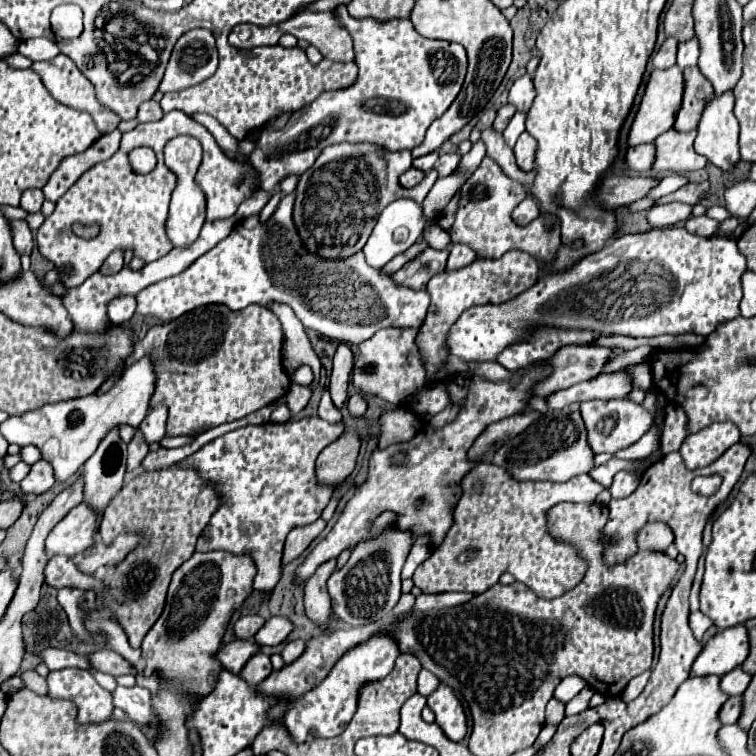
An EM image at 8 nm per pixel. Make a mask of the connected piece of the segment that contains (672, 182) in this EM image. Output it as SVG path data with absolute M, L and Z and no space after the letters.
M673 174L673 176L667 176L661 180L661 184L657 188L653 188L649 192L649 198L661 198L661 196L667 196L675 190L679 190L681 186L685 186L689 180L685 176L679 176L679 174Z

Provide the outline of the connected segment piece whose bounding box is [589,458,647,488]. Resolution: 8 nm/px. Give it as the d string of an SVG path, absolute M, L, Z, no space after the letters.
M611 458L609 462L605 462L605 464L601 464L601 466L595 466L591 472L589 472L589 476L595 480L595 482L599 482L601 486L605 486L605 488L609 488L611 486L611 482L613 482L613 476L617 474L617 472L621 472L621 470L639 470L639 468L647 468L647 464L643 462L643 460L619 460L619 458Z

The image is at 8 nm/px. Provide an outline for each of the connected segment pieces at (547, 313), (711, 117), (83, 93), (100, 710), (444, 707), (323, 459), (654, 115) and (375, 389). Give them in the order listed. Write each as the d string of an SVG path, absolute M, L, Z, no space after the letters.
M729 218L723 222L721 236L699 238L689 234L683 226L651 230L645 234L625 234L615 238L603 250L585 256L565 272L551 272L543 276L533 288L517 298L493 306L473 306L465 310L461 318L451 326L447 334L447 348L453 356L463 360L495 360L497 354L511 342L523 340L529 330L537 326L579 328L597 330L601 334L630 337L655 337L659 334L711 334L715 326L739 316L741 300L741 274L747 270L745 256L737 250L737 242L727 238L727 232L735 230L739 222Z
M733 92L715 96L703 110L697 126L695 150L709 158L717 168L731 172L740 161L740 126L733 114Z
M59 54L59 56L55 56L53 60L47 60L47 62L35 62L31 68L41 76L45 88L49 90L49 94L57 102L61 102L65 106L71 106L75 110L81 110L81 112L89 112L93 116L93 120L95 120L95 124L97 124L97 128L99 128L101 134L109 134L109 132L113 132L119 126L121 118L113 110L109 110L101 102L97 102L93 84L79 72L79 68L75 66L75 62L71 58L67 58L65 54Z
M63 668L47 676L49 696L65 698L77 704L79 722L105 722L113 712L113 700L89 670Z
M441 682L437 690L427 696L427 706L435 712L435 722L445 736L451 742L461 742L467 734L467 716L459 698L455 696L455 690Z
M345 432L329 444L317 458L317 478L321 484L339 486L355 468L361 438L357 432Z
M671 66L667 70L653 70L649 84L645 88L643 100L641 100L641 108L635 116L635 122L631 126L629 132L629 146L637 146L637 144L645 144L645 142L653 142L657 136L661 136L663 132L667 132L669 128L673 128L675 116L681 108L681 100L683 100L683 72L677 66Z
M383 328L367 342L359 344L359 360L353 368L353 386L367 394L379 396L393 406L405 404L413 394L417 394L425 386L425 370L423 358L419 358L419 350L415 346L417 328Z

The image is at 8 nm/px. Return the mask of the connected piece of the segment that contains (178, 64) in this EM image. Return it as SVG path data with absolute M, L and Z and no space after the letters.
M203 28L189 30L175 44L159 90L165 94L201 84L215 74L217 62L215 36Z

